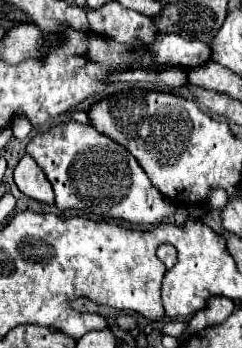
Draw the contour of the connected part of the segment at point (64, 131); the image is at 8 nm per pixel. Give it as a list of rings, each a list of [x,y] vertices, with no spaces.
[[[69,121],[37,133],[27,143],[27,155],[37,161],[53,185],[55,205],[59,211],[89,211],[99,217],[113,217],[133,225],[151,227],[167,223],[177,213],[177,207],[151,185],[137,159],[133,159],[125,147],[99,133],[93,125]]]

